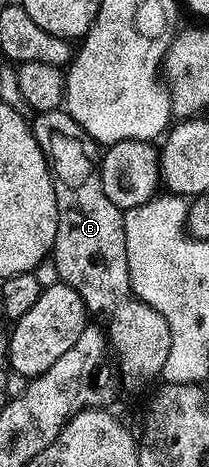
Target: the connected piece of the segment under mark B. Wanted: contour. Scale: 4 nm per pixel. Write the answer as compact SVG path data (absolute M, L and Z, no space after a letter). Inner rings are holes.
M66 109L50 110L44 114L35 114L33 121L30 123L31 131L35 134L37 144L41 148L41 152L45 156L48 168L51 169L51 183L53 184L53 192L57 200L57 237L55 237L55 249L53 251L53 261L55 263L55 272L58 281L64 282L69 288L73 288L73 292L77 292L77 296L81 296L81 300L87 306L88 311L92 315L95 314L111 314L111 330L109 329L109 338L113 343L113 348L119 352L117 354L117 366L124 375L127 374L131 378L156 378L158 379L165 368L165 360L169 360L169 344L171 343L171 333L169 332L169 324L165 324L165 316L161 316L161 312L157 312L149 304L145 304L140 298L132 296L131 281L129 280L129 264L127 263L127 253L125 252L125 220L123 219L123 211L105 196L105 189L102 188L102 172L100 170L101 146L100 143L94 142L89 136L89 132L85 132L85 128L81 128L81 124L77 124L77 120L73 120L73 116L67 113Z

